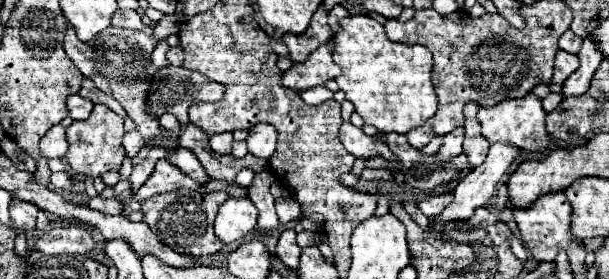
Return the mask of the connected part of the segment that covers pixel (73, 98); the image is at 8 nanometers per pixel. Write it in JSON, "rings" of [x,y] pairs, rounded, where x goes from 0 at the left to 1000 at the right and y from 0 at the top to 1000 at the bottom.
{"rings":[[[115,341],[108,355],[108,384],[112,384],[118,427],[141,427],[154,376],[151,376],[151,362],[144,362],[144,355],[131,348],[131,341]]]}

